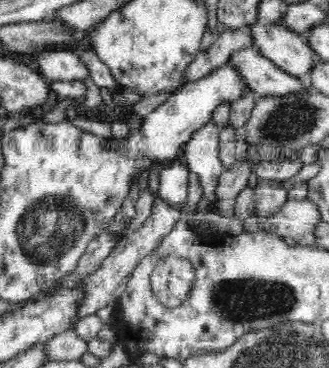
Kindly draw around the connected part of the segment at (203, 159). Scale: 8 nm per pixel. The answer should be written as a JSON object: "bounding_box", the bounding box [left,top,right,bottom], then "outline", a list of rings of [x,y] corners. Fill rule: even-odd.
{"bounding_box":[179,121,225,213],"outline":[[[210,121],[183,145],[179,156],[189,171],[198,175],[203,188],[203,197],[210,201],[212,213],[218,213],[218,181],[225,170],[219,158],[220,133],[219,128]]]}

